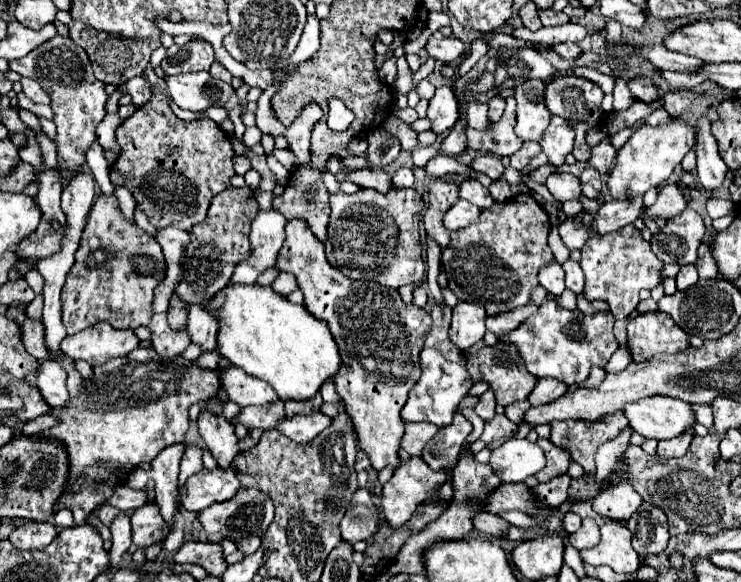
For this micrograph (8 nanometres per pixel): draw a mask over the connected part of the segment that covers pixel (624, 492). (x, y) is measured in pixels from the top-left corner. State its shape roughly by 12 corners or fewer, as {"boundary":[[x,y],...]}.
{"boundary":[[626,479],[604,487],[592,501],[596,513],[628,521],[640,493]]}

